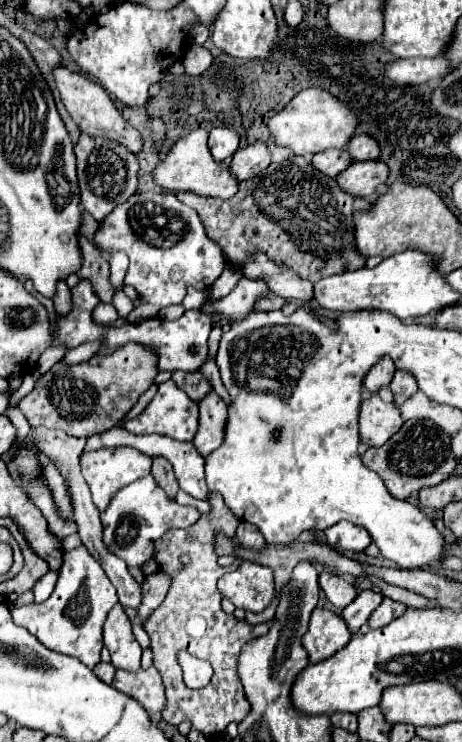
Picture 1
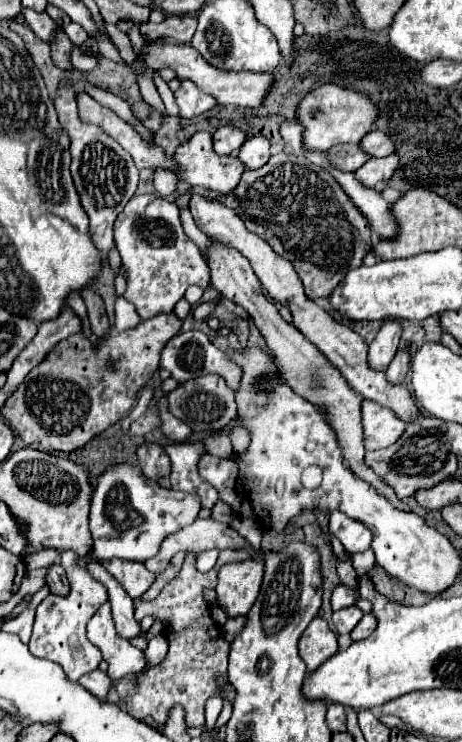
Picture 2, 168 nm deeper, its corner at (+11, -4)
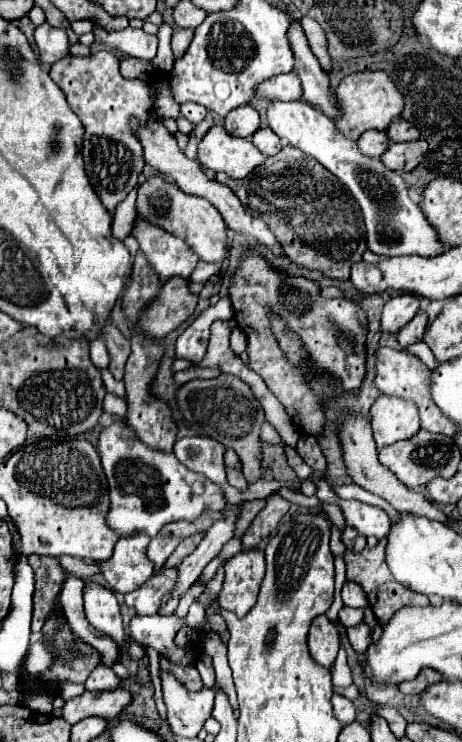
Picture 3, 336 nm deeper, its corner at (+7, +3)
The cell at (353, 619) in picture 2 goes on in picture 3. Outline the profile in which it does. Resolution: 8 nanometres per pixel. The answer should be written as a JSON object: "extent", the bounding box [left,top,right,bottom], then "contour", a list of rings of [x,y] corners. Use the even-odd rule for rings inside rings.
{"extent":[339,606,363,628],"contour":[[[343,606],[339,610],[339,622],[345,628],[355,626],[355,624],[361,624],[363,622],[363,608],[347,608],[347,606]]]}

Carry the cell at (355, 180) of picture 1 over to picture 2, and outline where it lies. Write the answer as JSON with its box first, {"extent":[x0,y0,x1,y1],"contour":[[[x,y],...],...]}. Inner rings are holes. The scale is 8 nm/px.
{"extent":[355,155,397,187],"contour":[[[387,155],[387,157],[381,157],[381,159],[369,159],[363,167],[359,167],[355,171],[357,179],[367,185],[367,187],[375,187],[379,181],[387,181],[393,177],[393,171],[397,169],[397,155]]]}

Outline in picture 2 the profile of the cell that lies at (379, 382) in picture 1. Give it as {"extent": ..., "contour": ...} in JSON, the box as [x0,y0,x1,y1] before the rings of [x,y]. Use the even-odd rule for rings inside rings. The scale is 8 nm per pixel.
{"extent":[369,321,401,371],"contour":[[[397,321],[393,323],[383,323],[379,333],[369,345],[369,367],[377,371],[385,371],[395,357],[399,343],[401,343],[401,325]]]}

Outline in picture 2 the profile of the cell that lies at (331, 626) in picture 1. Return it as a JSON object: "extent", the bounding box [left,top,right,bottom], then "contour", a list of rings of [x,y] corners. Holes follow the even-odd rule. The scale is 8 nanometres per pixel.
{"extent":[299,617,337,673],"contour":[[[315,617],[299,639],[299,655],[305,661],[309,673],[319,669],[335,653],[337,653],[335,633],[329,629],[327,621]]]}

